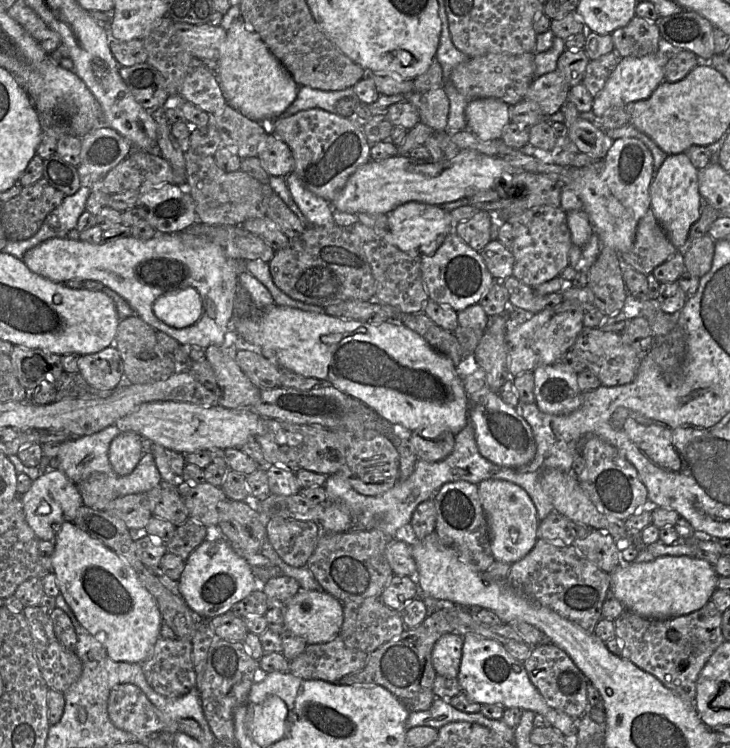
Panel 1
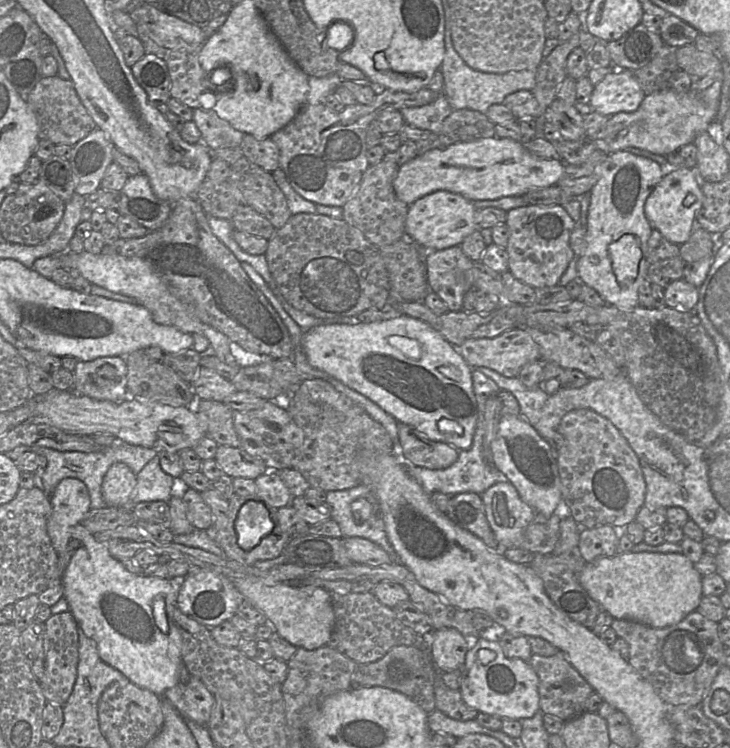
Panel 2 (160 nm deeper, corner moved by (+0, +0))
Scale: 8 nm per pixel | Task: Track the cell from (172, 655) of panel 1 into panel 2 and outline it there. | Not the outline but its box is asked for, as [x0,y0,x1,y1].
[163,675,215,726]

